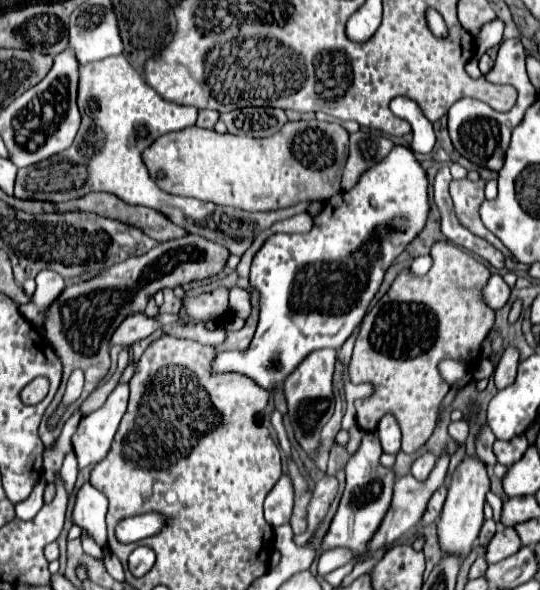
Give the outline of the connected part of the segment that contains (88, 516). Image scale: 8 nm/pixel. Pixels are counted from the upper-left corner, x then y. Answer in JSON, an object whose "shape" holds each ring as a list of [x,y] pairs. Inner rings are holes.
{"shape":[[[85,482],[77,492],[71,522],[85,528],[87,532],[91,532],[91,536],[99,544],[105,544],[107,542],[105,514],[107,514],[105,494],[101,494],[97,488],[93,488],[89,482]]]}

